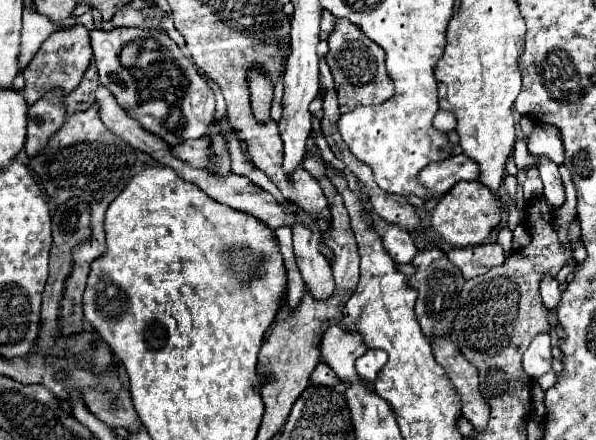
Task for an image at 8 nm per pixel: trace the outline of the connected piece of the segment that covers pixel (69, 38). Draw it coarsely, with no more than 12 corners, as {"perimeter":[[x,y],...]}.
{"perimeter":[[83,25],[57,31],[23,71],[23,97],[73,91],[93,57]]}

